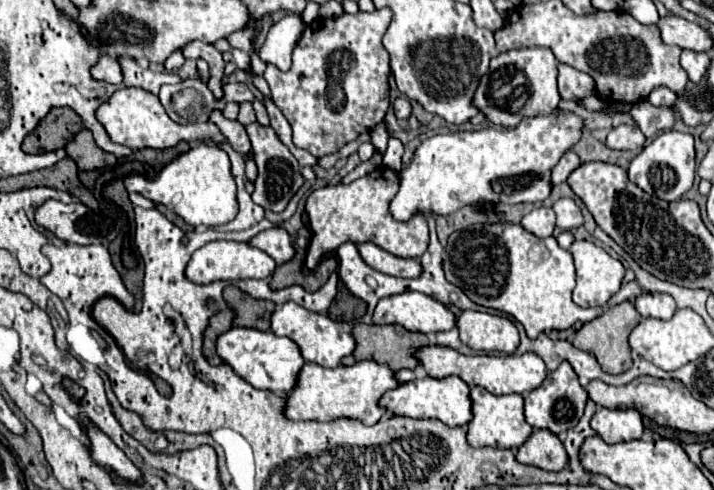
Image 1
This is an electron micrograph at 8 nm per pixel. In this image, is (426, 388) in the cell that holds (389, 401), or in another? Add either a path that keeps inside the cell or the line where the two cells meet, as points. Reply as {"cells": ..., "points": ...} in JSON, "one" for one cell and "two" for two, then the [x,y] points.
{"cells":"one","points":[[408,406]]}

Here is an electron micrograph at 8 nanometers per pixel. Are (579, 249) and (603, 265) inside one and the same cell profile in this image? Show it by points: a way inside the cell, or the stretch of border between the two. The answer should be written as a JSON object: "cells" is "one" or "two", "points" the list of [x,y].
{"cells":"one","points":[[597,266]]}

